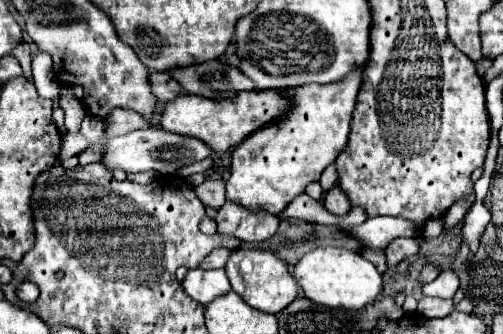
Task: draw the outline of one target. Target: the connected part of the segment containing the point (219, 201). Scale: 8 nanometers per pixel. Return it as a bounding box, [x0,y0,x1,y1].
[195,179,225,209]

